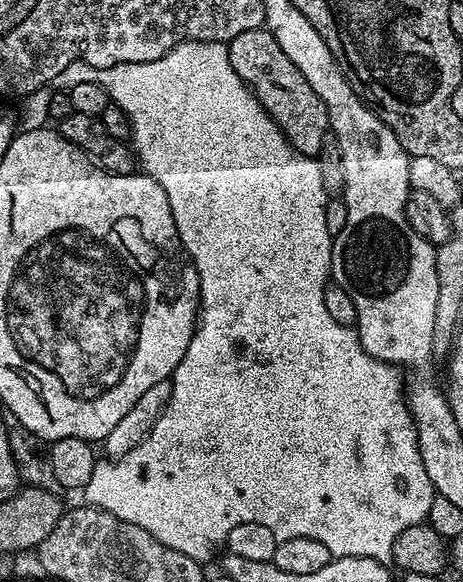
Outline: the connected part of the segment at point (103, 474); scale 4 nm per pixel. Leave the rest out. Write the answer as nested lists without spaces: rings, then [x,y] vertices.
[[[179,42],[170,52],[163,54],[158,60],[150,60],[149,62],[131,62],[130,64],[118,64],[111,66],[105,70],[94,69],[92,65],[86,64],[84,61],[74,61],[73,64],[68,64],[66,68],[58,72],[57,76],[51,78],[49,85],[36,89],[34,92],[25,95],[21,99],[22,108],[19,116],[16,116],[16,122],[20,130],[34,131],[41,130],[49,121],[50,96],[52,93],[67,93],[72,90],[75,85],[82,83],[98,83],[106,93],[108,93],[108,101],[113,106],[122,108],[122,112],[128,117],[128,123],[132,129],[132,137],[130,139],[131,149],[134,151],[134,157],[138,163],[139,169],[143,171],[148,177],[155,180],[162,188],[162,192],[166,192],[168,203],[170,204],[170,212],[174,216],[174,224],[176,225],[176,234],[180,237],[180,244],[184,248],[184,253],[188,255],[189,262],[192,267],[198,272],[198,284],[200,285],[200,313],[196,320],[196,330],[192,334],[190,340],[190,348],[186,348],[186,356],[182,356],[182,360],[178,364],[176,371],[172,373],[170,379],[172,384],[172,395],[168,401],[168,407],[156,417],[154,428],[142,440],[142,444],[138,448],[134,448],[130,452],[126,452],[126,456],[112,460],[97,461],[94,468],[94,476],[90,476],[90,484],[86,484],[86,488],[82,494],[87,505],[96,506],[99,510],[110,512],[114,516],[118,516],[118,520],[126,520],[126,524],[138,524],[138,528],[146,528],[146,532],[150,532],[150,536],[154,536],[162,544],[166,544],[170,548],[174,548],[178,552],[182,552],[182,556],[190,556],[198,563],[207,563],[207,558],[212,554],[212,546],[227,543],[228,534],[234,532],[234,528],[238,528],[238,524],[262,524],[262,528],[270,528],[270,532],[274,532],[277,543],[286,540],[295,540],[298,537],[305,537],[306,540],[316,540],[321,543],[323,547],[328,548],[332,553],[333,558],[341,558],[342,556],[366,556],[373,558],[378,562],[387,563],[392,557],[392,549],[398,540],[398,536],[402,536],[402,532],[406,532],[406,528],[411,526],[419,526],[425,521],[430,512],[430,504],[434,497],[434,491],[430,484],[430,476],[426,476],[426,468],[422,464],[422,456],[418,452],[418,440],[416,439],[416,425],[412,423],[412,414],[408,410],[407,401],[402,397],[402,382],[400,386],[400,378],[395,369],[389,366],[386,362],[379,362],[374,356],[370,356],[360,347],[360,337],[356,335],[355,329],[351,326],[343,326],[338,324],[330,316],[330,312],[326,312],[326,300],[324,299],[324,289],[330,284],[330,275],[332,273],[332,239],[334,235],[326,228],[326,204],[330,201],[328,194],[324,190],[322,184],[322,172],[320,171],[319,161],[315,157],[300,154],[290,145],[288,137],[284,135],[278,128],[276,121],[269,116],[269,114],[262,108],[260,101],[253,96],[248,85],[240,79],[234,72],[234,68],[230,64],[230,56],[228,55],[228,47],[222,42]]]

